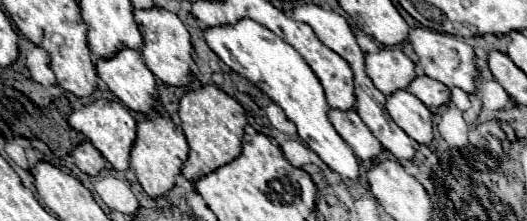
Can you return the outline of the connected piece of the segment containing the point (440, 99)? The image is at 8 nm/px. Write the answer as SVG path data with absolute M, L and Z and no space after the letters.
M421 75L417 77L411 85L409 85L409 91L419 97L427 107L441 107L441 105L447 105L449 99L451 99L451 91L449 87L445 87L443 83L427 77L427 75Z

